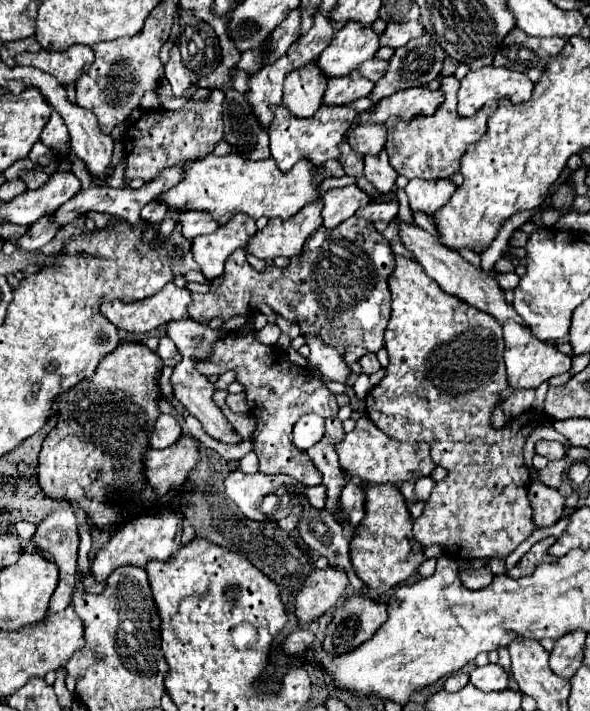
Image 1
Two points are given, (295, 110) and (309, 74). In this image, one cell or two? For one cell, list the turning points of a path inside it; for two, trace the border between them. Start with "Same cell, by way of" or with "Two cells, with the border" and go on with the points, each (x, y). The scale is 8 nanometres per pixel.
Same cell, by way of (307, 99), (314, 83)

